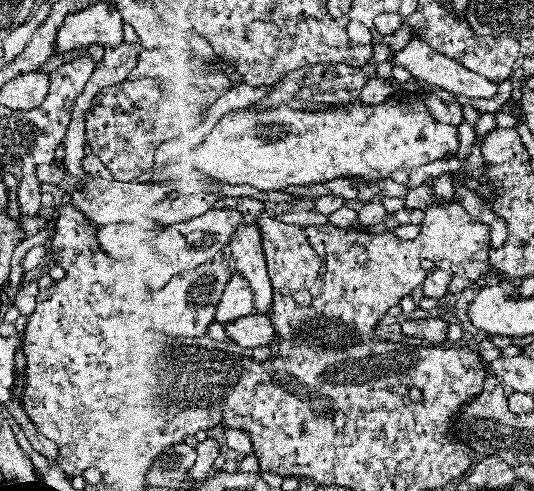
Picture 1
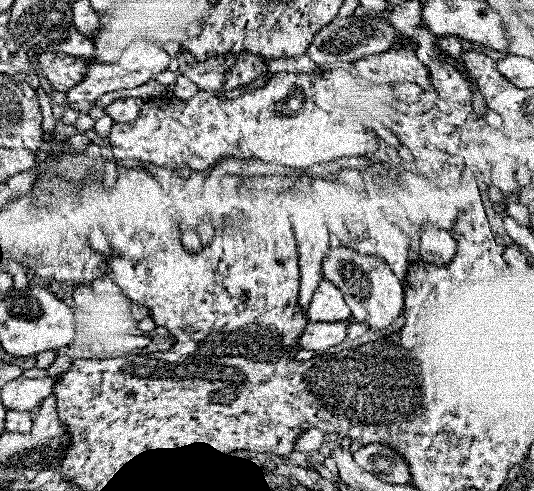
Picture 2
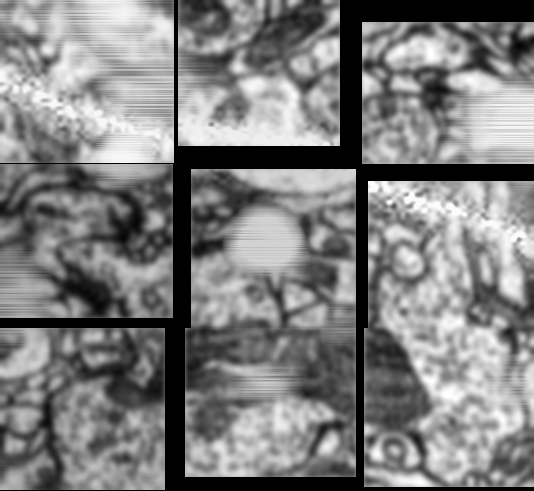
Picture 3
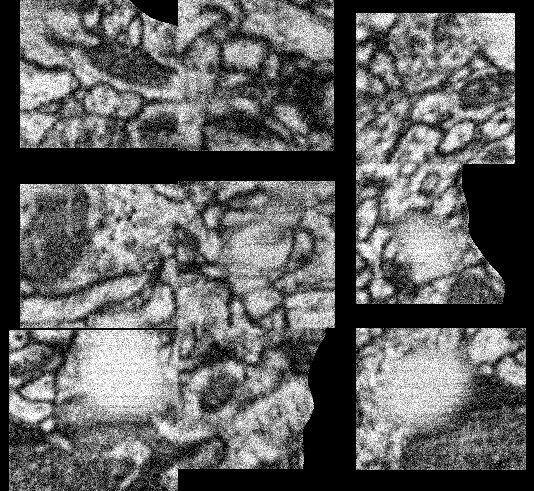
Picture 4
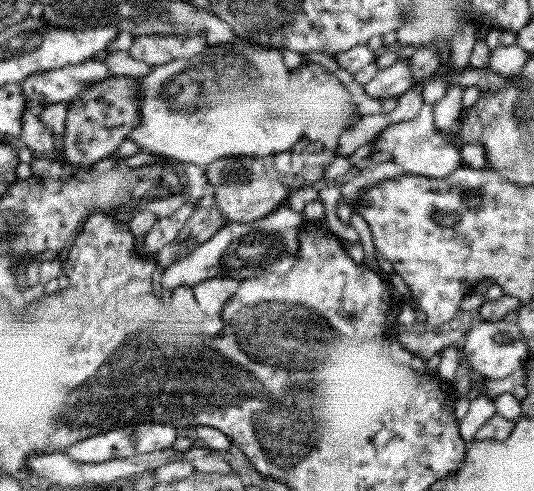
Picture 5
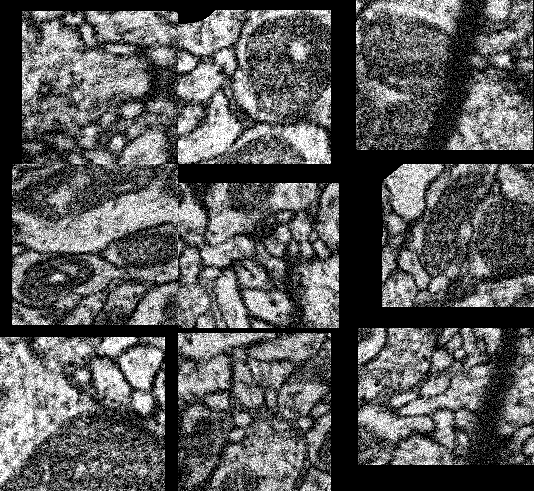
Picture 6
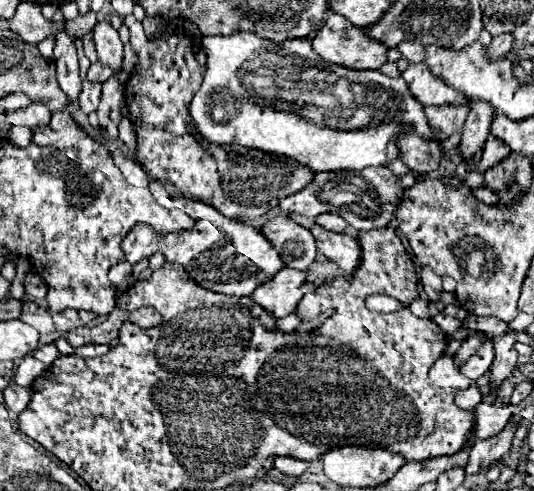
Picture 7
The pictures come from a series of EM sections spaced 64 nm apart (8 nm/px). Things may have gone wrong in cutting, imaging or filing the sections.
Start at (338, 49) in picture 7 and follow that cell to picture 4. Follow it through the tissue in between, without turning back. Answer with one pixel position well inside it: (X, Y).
(102, 100)

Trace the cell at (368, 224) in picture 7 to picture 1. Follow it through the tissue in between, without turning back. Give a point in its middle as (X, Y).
(121, 197)

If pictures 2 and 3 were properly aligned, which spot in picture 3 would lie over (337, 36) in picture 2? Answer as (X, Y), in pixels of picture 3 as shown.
(264, 49)

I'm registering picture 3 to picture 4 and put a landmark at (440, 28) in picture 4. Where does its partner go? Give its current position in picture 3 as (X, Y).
(399, 126)

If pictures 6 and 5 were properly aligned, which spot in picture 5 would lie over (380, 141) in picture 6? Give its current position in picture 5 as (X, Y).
(252, 403)

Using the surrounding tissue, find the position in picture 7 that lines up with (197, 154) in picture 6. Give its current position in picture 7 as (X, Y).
(355, 65)

